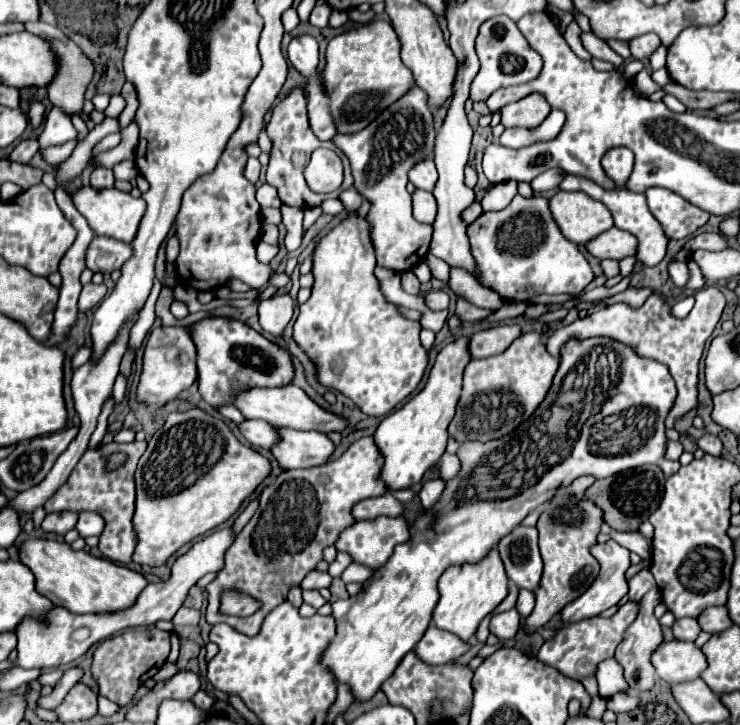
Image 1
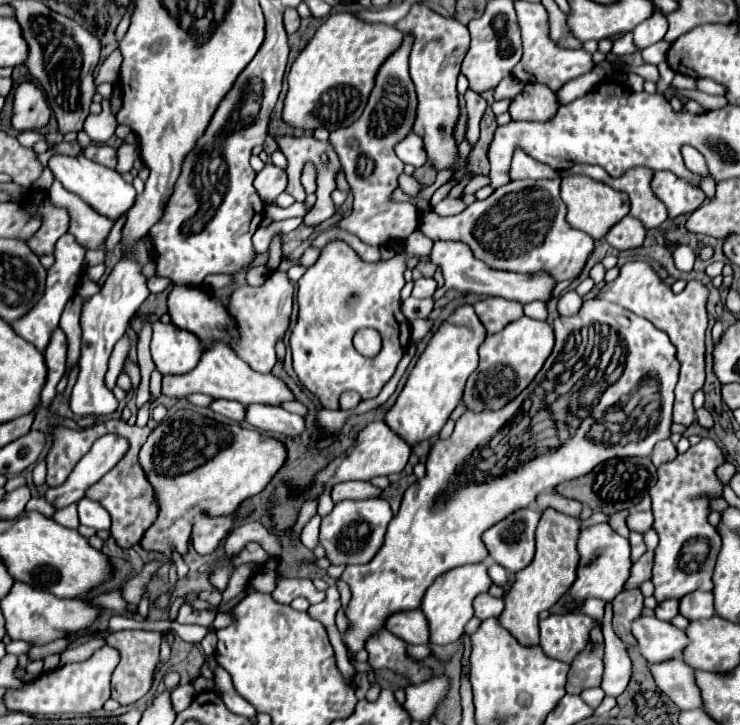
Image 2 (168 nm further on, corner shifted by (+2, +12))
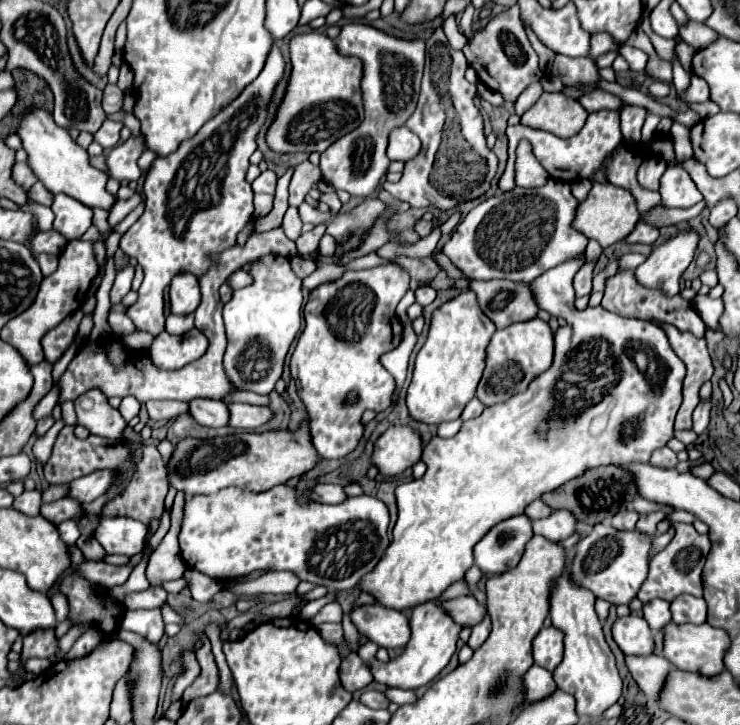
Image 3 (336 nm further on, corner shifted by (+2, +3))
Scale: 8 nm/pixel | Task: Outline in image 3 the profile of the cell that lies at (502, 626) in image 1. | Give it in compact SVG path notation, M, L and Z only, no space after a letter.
M472 595L468 597L456 597L456 599L450 599L450 601L436 601L450 617L452 621L456 621L458 625L476 625L484 613L486 613L486 607L480 605Z

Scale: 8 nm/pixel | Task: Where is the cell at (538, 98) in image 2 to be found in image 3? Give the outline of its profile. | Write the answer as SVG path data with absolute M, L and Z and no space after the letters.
M542 93L540 99L522 115L522 123L544 129L558 137L576 135L588 117L588 111L564 93Z

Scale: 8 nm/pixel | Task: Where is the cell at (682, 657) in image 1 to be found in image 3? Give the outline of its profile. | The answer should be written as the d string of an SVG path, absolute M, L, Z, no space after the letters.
M618 617L612 625L612 637L626 655L650 655L654 649L652 631L642 617Z

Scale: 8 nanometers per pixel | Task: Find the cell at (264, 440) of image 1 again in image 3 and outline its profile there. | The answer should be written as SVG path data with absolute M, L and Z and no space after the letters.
M200 397L196 401L188 401L188 413L204 427L224 427L230 417L226 403Z

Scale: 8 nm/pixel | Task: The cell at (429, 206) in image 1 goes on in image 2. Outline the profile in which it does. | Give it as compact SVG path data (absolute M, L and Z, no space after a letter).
M406 174L400 176L400 188L402 188L402 192L408 194L410 198L416 198L416 196L422 192L422 184L420 184L416 178L406 176Z

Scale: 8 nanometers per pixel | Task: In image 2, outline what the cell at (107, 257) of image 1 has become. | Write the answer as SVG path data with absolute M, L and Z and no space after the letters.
M54 180L52 190L48 190L50 200L56 206L62 206L70 212L70 234L86 248L86 250L98 250L110 236L110 230L114 226L114 220L108 220L106 216L100 216L96 210L88 208L76 194L64 190L64 186Z

